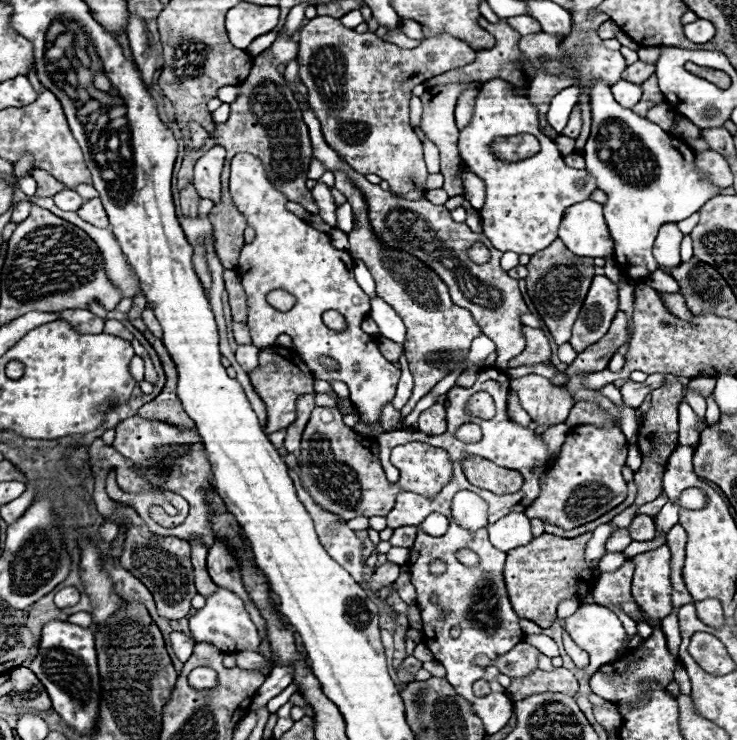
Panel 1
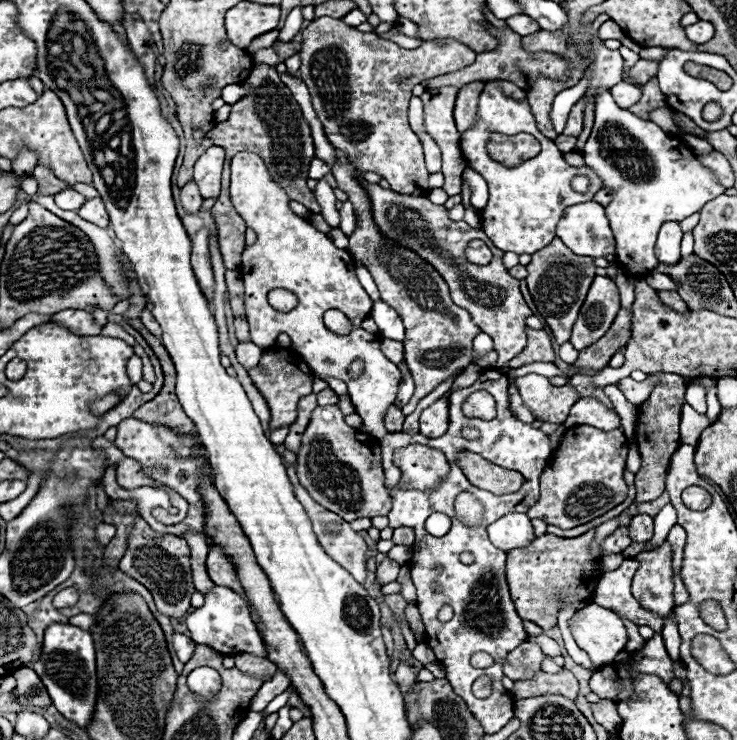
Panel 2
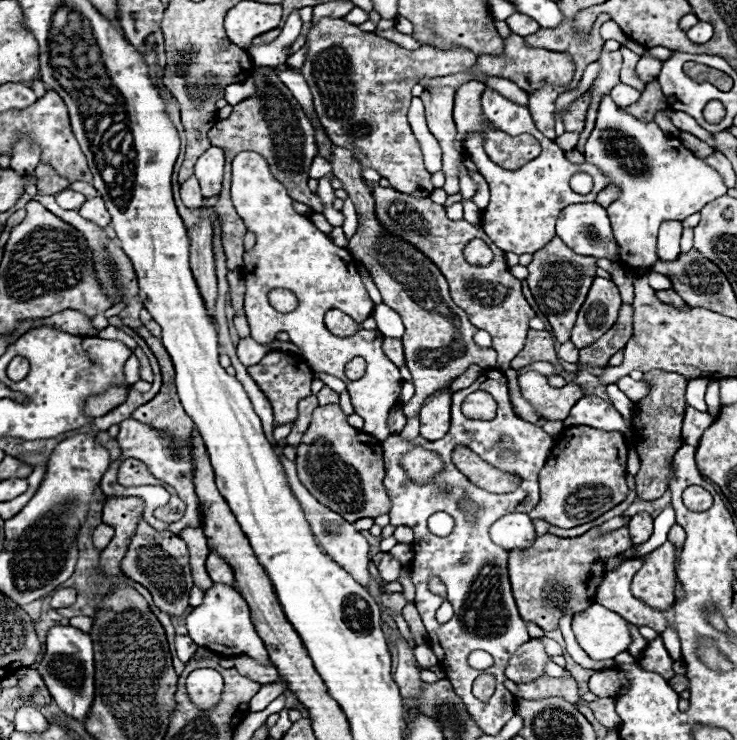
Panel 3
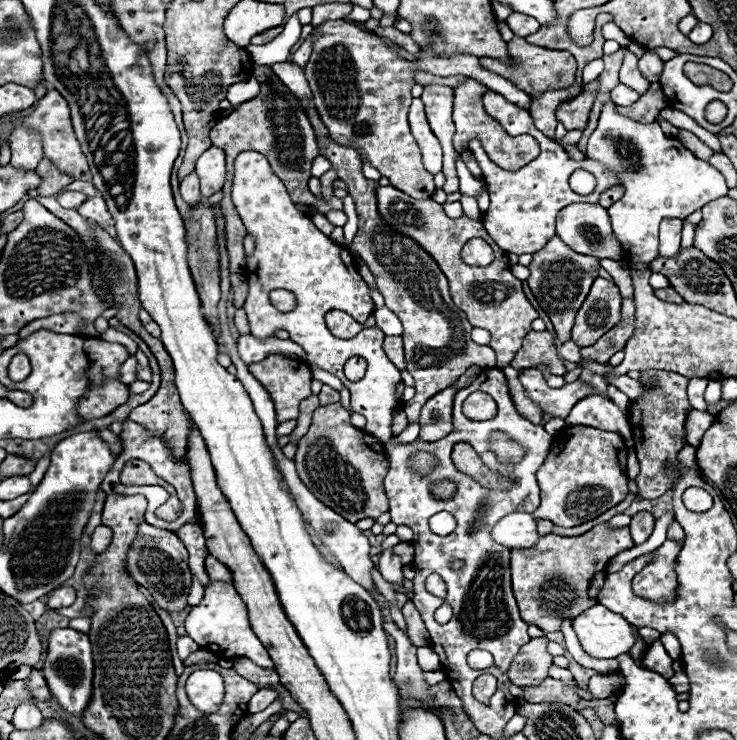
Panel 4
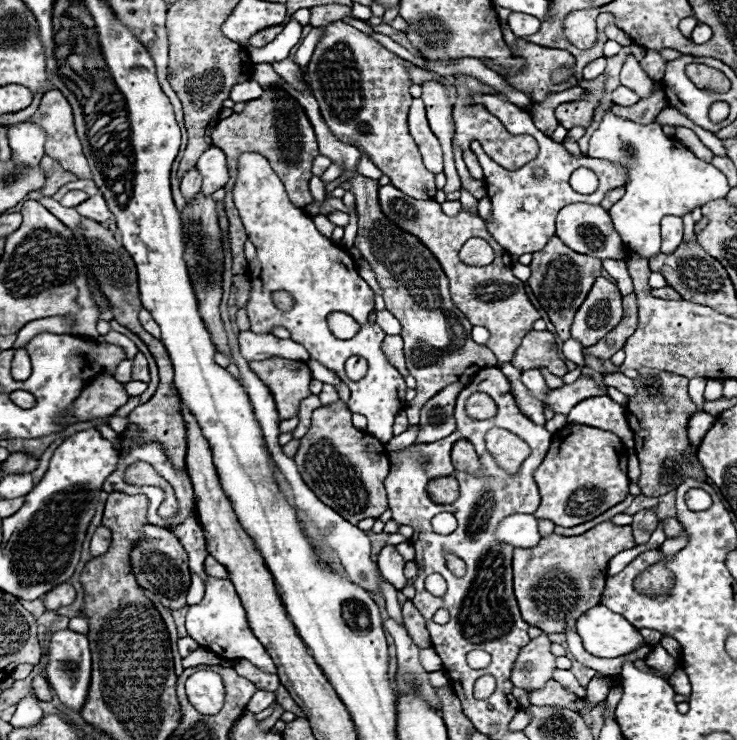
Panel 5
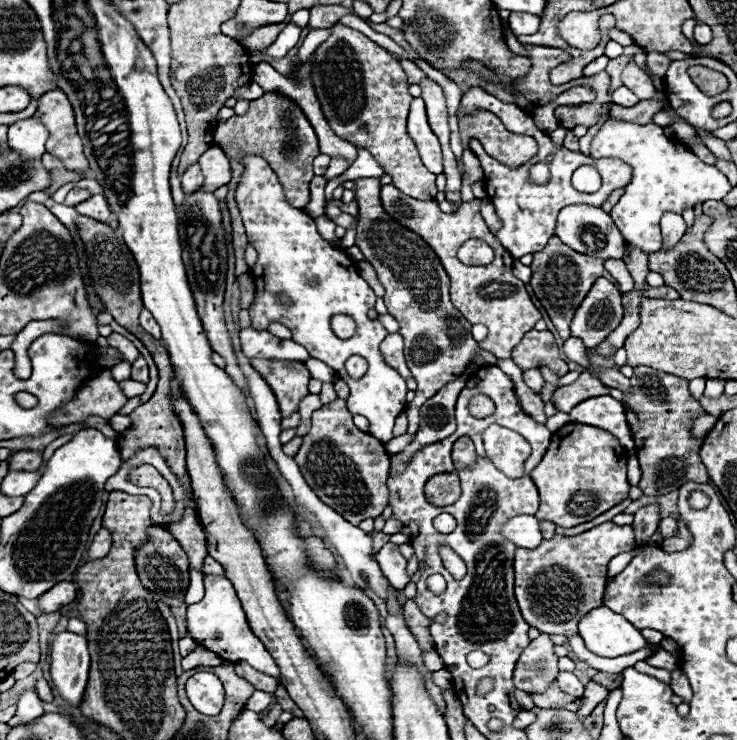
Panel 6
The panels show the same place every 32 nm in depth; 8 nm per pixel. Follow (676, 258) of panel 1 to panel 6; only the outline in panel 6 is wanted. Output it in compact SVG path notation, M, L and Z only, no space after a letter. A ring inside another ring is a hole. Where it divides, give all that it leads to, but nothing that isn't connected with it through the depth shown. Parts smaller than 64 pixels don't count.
M664 214L662 216L662 248L664 250L670 250L674 248L680 238L684 236L686 232L686 224L682 220L682 216L676 216L676 214Z

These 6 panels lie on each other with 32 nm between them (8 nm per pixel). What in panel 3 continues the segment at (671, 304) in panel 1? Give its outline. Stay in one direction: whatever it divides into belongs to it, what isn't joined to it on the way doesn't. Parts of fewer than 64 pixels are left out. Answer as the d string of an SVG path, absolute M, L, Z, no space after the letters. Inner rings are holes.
M658 290L656 294L658 294L660 300L664 300L666 304L672 304L672 306L676 306L676 308L684 308L684 304L686 304L686 302L678 296L676 290Z

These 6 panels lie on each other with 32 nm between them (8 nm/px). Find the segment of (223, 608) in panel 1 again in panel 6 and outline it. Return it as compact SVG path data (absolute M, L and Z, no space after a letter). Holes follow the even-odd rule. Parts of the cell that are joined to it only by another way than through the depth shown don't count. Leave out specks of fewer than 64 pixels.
M204 576L204 586L206 586L204 598L198 604L188 606L188 616L186 616L188 634L206 650L216 652L222 660L228 660L228 662L246 660L256 670L280 678L278 676L280 670L278 670L274 658L264 648L264 644L254 636L254 632L250 630L250 626L246 622L246 614L240 606L240 600L234 592L232 582L224 576Z

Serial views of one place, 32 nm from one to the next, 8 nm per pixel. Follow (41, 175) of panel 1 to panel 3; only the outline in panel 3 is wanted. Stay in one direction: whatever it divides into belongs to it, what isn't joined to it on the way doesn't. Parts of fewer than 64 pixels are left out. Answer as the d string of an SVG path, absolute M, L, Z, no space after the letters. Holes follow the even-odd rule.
M40 162L34 170L34 176L38 180L38 194L44 194L44 196L54 196L58 192L62 192L64 188L68 188L68 180L56 176L56 172L52 172L52 168L48 168L48 164Z

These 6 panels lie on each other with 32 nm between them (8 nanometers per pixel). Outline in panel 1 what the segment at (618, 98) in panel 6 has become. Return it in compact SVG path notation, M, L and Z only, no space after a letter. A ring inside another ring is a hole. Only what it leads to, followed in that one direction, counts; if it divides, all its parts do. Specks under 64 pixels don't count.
M620 80L620 82L616 82L612 86L612 94L614 94L616 102L622 104L624 108L634 108L640 102L640 98L642 98L642 88L638 84Z

